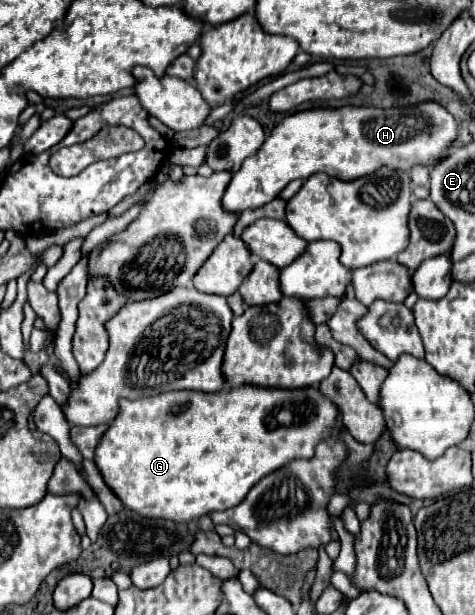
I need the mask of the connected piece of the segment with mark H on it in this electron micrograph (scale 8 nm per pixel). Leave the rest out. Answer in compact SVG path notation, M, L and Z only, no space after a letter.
M421 103L421 107L405 107L405 109L401 109L401 111L397 111L397 109L393 109L393 111L377 111L375 107L351 107L351 105L341 107L341 109L307 109L307 111L297 111L297 113L287 115L287 117L271 131L271 135L269 135L267 141L261 145L261 149L259 149L255 155L247 157L247 159L243 161L241 169L239 169L237 173L233 173L233 177L231 177L231 181L229 181L227 189L225 189L225 195L223 195L223 199L221 199L221 207L223 207L225 211L229 211L229 213L241 213L241 211L245 211L245 209L257 209L257 207L261 207L261 205L273 201L275 197L279 197L279 193L287 187L289 181L293 181L293 179L307 179L309 175L319 173L319 171L323 171L323 173L327 173L327 175L337 175L337 179L357 179L357 177L361 177L361 175L373 173L373 171L379 169L381 165L389 165L389 167L393 167L393 169L411 169L411 165L429 165L429 167L433 167L433 163L439 161L441 155L445 155L445 153L449 151L449 145L451 145L451 141L453 141L455 137L457 137L457 123L455 123L453 115L449 115L449 111L437 107L437 103Z

